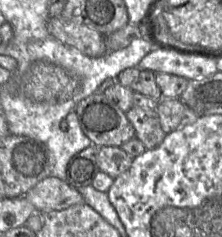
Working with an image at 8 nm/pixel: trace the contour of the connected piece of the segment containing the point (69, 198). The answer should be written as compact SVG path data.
M53 176L38 182L26 193L25 198L35 206L37 213L62 211L73 205L84 204L78 189Z

